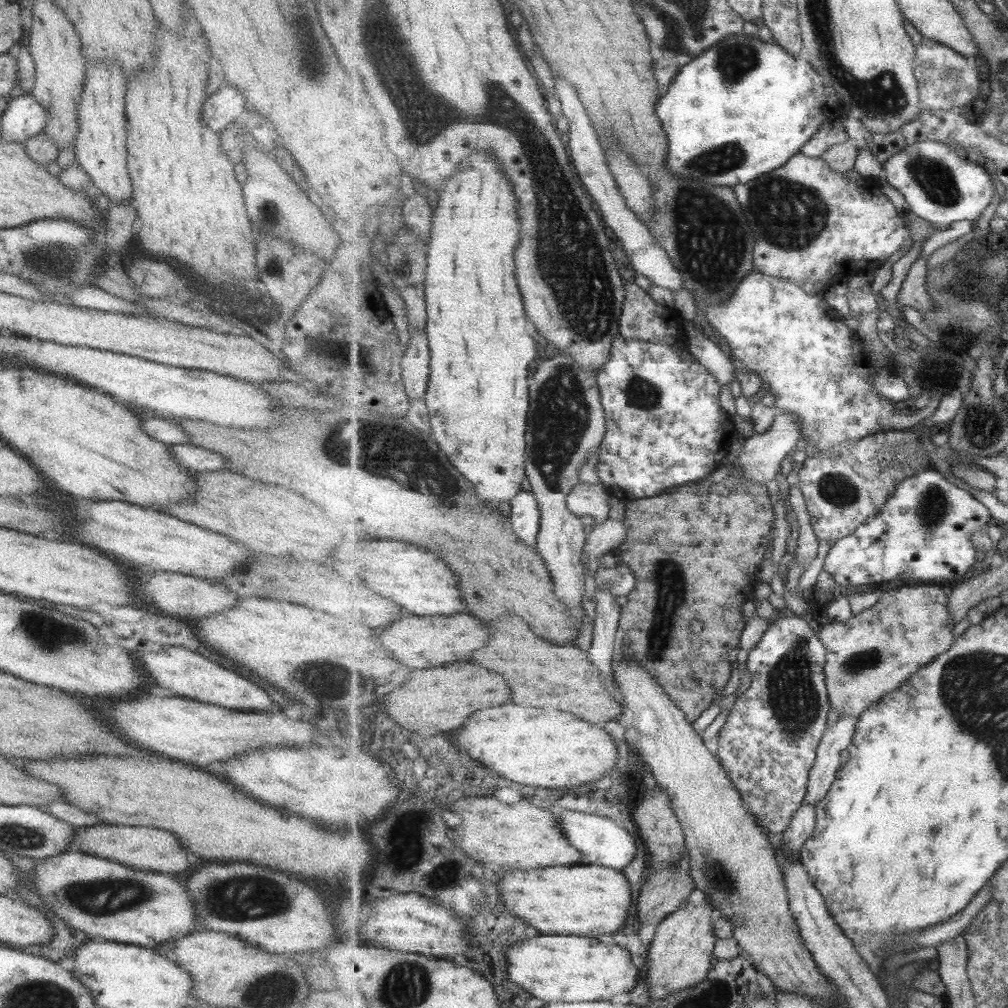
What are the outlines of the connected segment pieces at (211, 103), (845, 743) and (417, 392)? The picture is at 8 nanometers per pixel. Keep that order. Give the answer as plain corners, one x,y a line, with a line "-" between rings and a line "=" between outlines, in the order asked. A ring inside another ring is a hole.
223,88
211,94
200,108
202,123
213,132
222,131
243,110
243,96
235,88
=
850,714
838,719
834,725
827,727
818,748
816,763
810,772
804,804
816,806
827,796
842,769
841,753
843,750
848,750
855,736
859,718
860,716
=
411,328
412,337
402,362
403,383
410,401
424,399
429,390
430,340
426,329

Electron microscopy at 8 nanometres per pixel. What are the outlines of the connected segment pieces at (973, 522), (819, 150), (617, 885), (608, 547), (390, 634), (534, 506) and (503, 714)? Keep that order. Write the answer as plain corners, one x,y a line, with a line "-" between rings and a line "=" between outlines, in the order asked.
934,468
929,469
904,480
879,514
869,518
867,524
857,528
853,535
838,540
834,547
830,547
823,569
838,584
851,591
855,586
872,584
875,587
879,582
891,580
920,580
925,581
925,584
938,586
944,580
957,581
971,574
971,568
976,561
976,548
971,537
975,532
987,532
988,523
998,524
977,498
949,482
943,473
=
840,116
823,124
821,130
801,149
801,153
813,158
821,158
830,146
845,141
850,141
850,136
=
585,863
539,870
507,871
499,882
499,891
507,910
543,934
609,936
625,926
629,908
633,904
629,878
623,872
=
608,519
605,523
596,526
588,533
588,542
584,546
585,561
593,560
597,556
609,554
621,548
627,538
627,525
624,520
=
455,614
449,618
437,616
409,616
395,622
391,628
379,634
383,648
387,648
395,660
401,660
409,668
429,668
441,666
455,660
467,660
471,652
485,646
489,634
487,628
473,616
=
521,491
511,500
511,522
517,536
529,546
538,546
541,529
541,511
533,492
=
515,704
475,712
465,722
465,728
463,726
459,728
454,742
460,750
464,750
487,768
499,772
501,776
535,788
569,788
585,784
589,780
599,780
616,765
617,760
617,744
607,732
603,732
603,728
577,718
577,715
573,716
573,713
543,710
543,708
523,708

